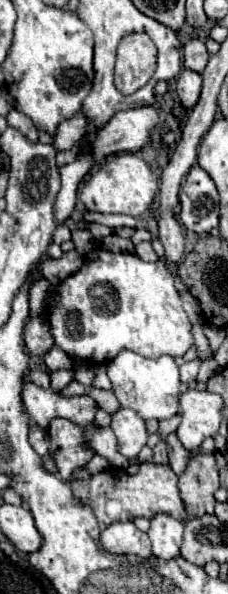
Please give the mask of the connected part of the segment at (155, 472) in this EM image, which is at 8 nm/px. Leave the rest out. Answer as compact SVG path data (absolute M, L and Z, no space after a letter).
M142 462L136 474L128 474L120 468L108 468L104 472L92 474L88 480L74 480L72 490L80 502L86 502L86 506L94 510L94 516L102 526L122 520L134 520L138 516L154 518L154 514L160 512L170 514L180 522L186 520L186 508L178 492L178 476L166 464Z

